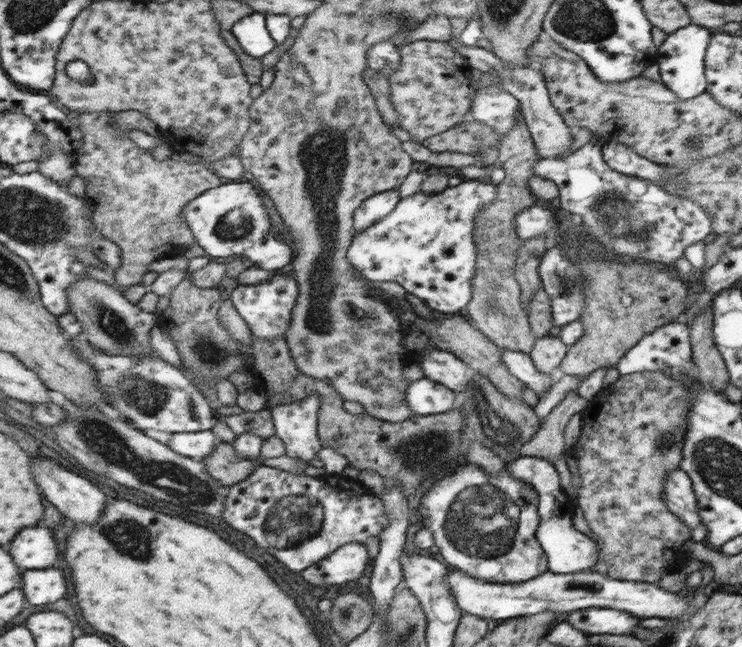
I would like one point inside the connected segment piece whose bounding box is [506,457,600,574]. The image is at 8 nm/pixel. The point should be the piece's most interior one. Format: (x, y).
(569, 551)

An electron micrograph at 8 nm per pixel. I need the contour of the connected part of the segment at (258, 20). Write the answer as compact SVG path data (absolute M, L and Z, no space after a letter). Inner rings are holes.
M254 12L238 21L232 32L245 52L253 57L264 59L278 51L279 43L269 30L269 18Z

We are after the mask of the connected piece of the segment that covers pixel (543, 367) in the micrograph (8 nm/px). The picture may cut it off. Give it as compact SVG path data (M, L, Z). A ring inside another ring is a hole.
M555 332L543 337L536 337L536 343L530 351L530 356L539 372L550 374L559 367L569 346L564 344Z

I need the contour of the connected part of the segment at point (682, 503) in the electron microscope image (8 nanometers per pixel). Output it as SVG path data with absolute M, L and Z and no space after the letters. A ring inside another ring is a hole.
M680 468L668 472L664 482L662 501L667 508L678 515L693 531L693 541L701 542L707 540L707 529L701 520L694 489L690 477Z

